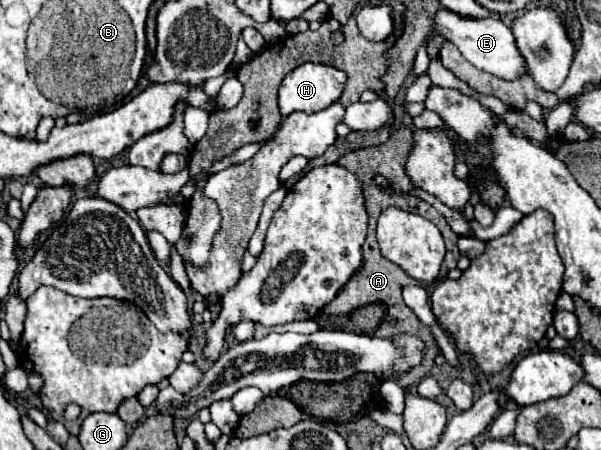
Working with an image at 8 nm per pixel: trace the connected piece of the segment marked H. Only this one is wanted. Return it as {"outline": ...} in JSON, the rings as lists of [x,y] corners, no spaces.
{"outline":[[[308,62],[308,64],[294,68],[292,72],[286,74],[286,78],[282,80],[280,90],[278,90],[278,108],[280,108],[282,118],[286,118],[292,112],[314,114],[314,112],[328,108],[332,102],[336,102],[340,98],[340,94],[344,90],[344,82],[346,82],[346,74],[332,66]]]}

